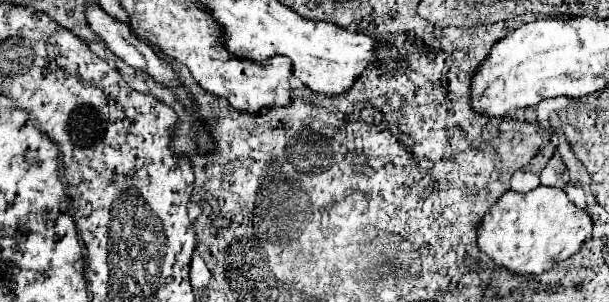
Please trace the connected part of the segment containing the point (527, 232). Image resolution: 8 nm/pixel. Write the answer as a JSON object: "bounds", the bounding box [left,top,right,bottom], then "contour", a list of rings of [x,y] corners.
{"bounds":[477,185,593,275],"contour":[[[539,185],[537,189],[533,189],[529,193],[507,191],[489,209],[489,213],[479,223],[479,227],[477,227],[477,245],[479,245],[479,249],[483,253],[487,253],[493,259],[493,263],[497,267],[507,269],[509,273],[515,273],[515,275],[539,275],[539,273],[545,273],[545,271],[553,269],[553,265],[569,259],[571,255],[575,255],[581,249],[581,245],[587,239],[591,239],[591,231],[593,231],[591,217],[583,209],[579,209],[573,201],[569,201],[569,197],[565,195],[563,189]]]}

